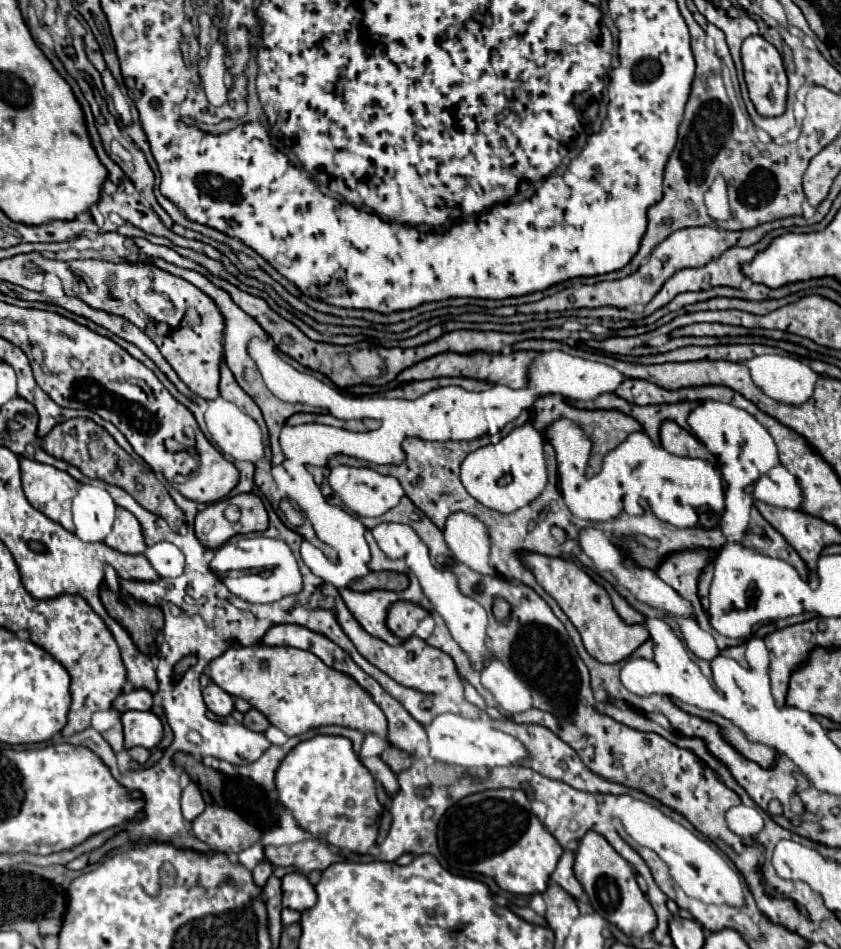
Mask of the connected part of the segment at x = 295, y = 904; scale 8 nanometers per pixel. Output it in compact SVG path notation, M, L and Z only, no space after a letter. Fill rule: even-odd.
M301 872L285 874L281 878L281 888L283 888L283 906L285 908L303 912L303 910L311 908L315 904L315 900L317 900L311 882Z

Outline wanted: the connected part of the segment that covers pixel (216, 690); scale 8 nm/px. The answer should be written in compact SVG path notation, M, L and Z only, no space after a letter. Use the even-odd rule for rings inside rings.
M209 684L207 688L203 688L203 698L205 698L205 704L207 704L207 708L213 712L213 714L217 714L217 716L229 716L233 710L235 710L235 706L233 706L233 696L231 694L227 694L223 688L219 688L217 684Z

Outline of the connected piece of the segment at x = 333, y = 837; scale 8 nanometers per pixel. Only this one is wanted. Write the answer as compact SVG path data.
M313 736L309 740L299 742L289 754L287 760L279 766L279 772L275 774L275 784L279 792L279 802L287 808L291 808L295 820L309 830L317 840L323 840L335 848L351 850L359 854L367 854L369 848L377 840L379 830L379 818L383 814L383 808L375 794L375 780L367 772L367 768L359 762L359 756L353 752L351 740L343 736Z

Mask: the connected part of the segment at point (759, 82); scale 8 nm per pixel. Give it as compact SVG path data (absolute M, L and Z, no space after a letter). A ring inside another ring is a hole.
M749 36L741 48L741 60L743 60L743 76L747 82L749 98L755 106L755 110L767 118L781 116L785 112L785 104L787 104L787 76L785 76L783 60L781 60L781 54L777 52L777 48L761 36Z

